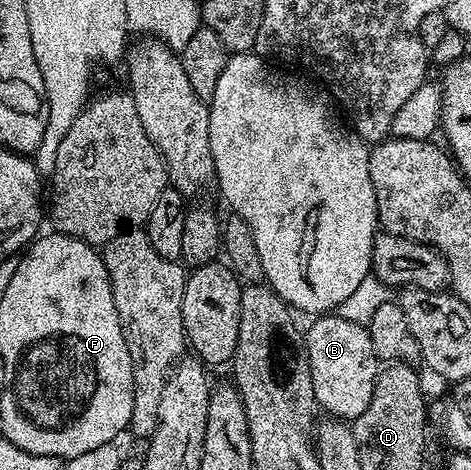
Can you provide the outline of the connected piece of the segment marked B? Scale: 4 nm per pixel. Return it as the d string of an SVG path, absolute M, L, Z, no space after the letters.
M322 314L312 323L304 337L317 407L330 417L352 422L367 410L377 381L379 361L375 346L371 346L371 334L366 325L347 321L336 314Z

